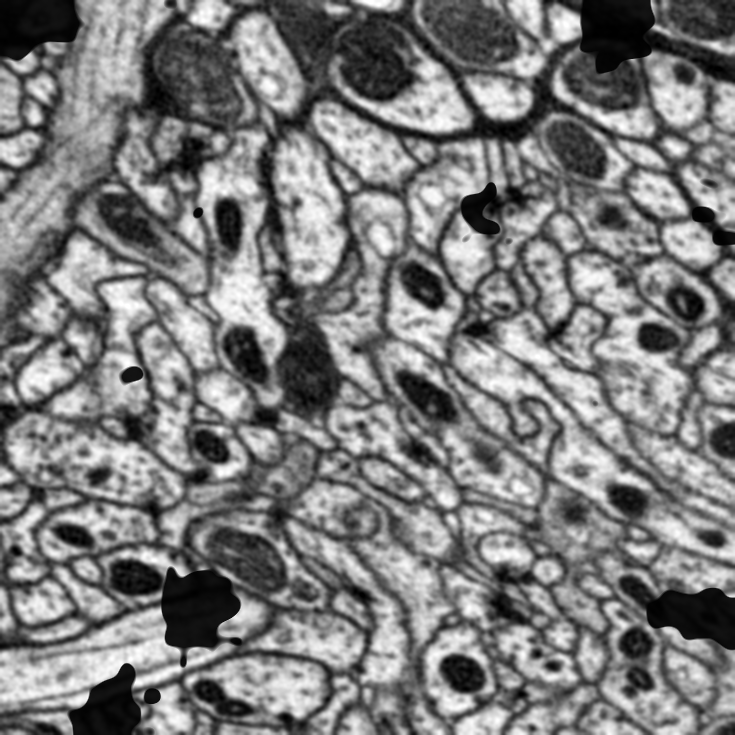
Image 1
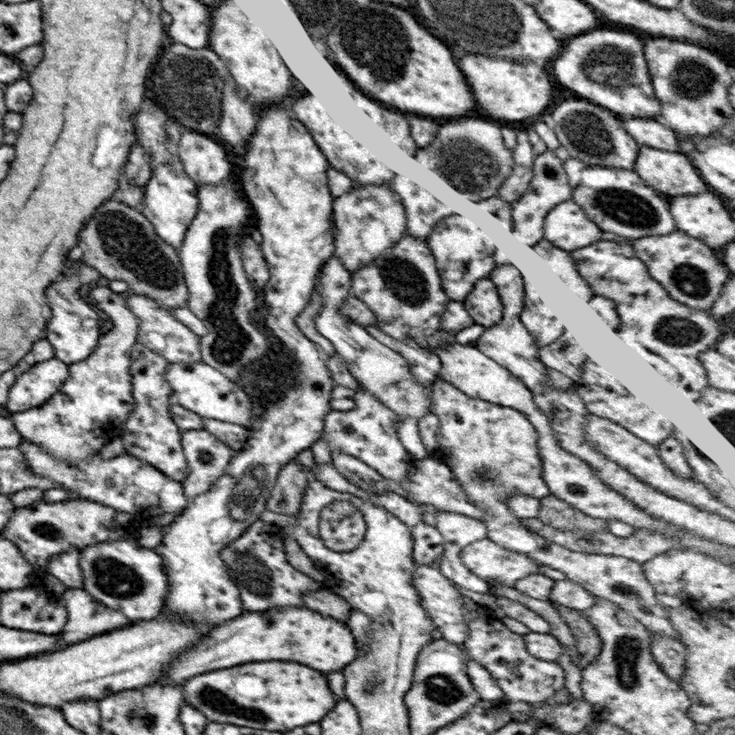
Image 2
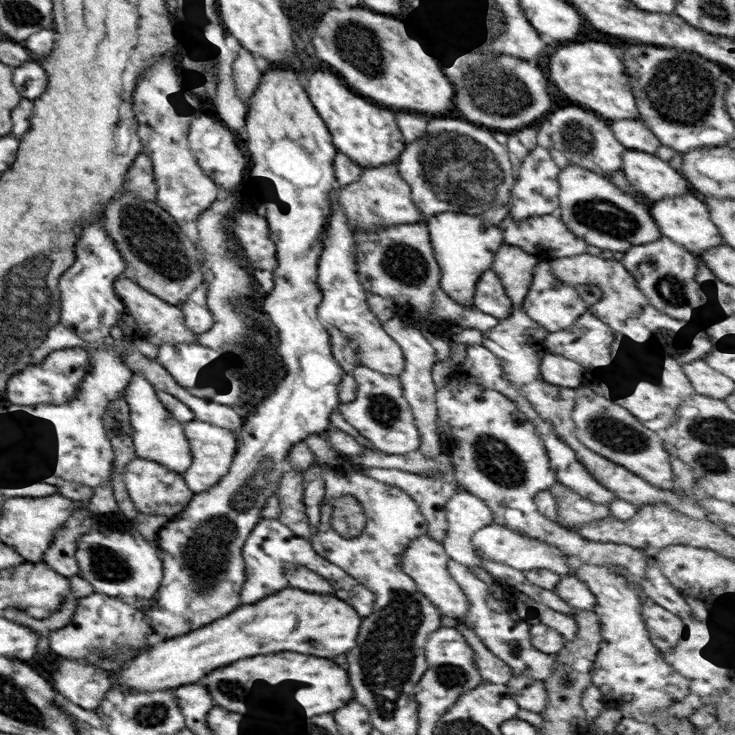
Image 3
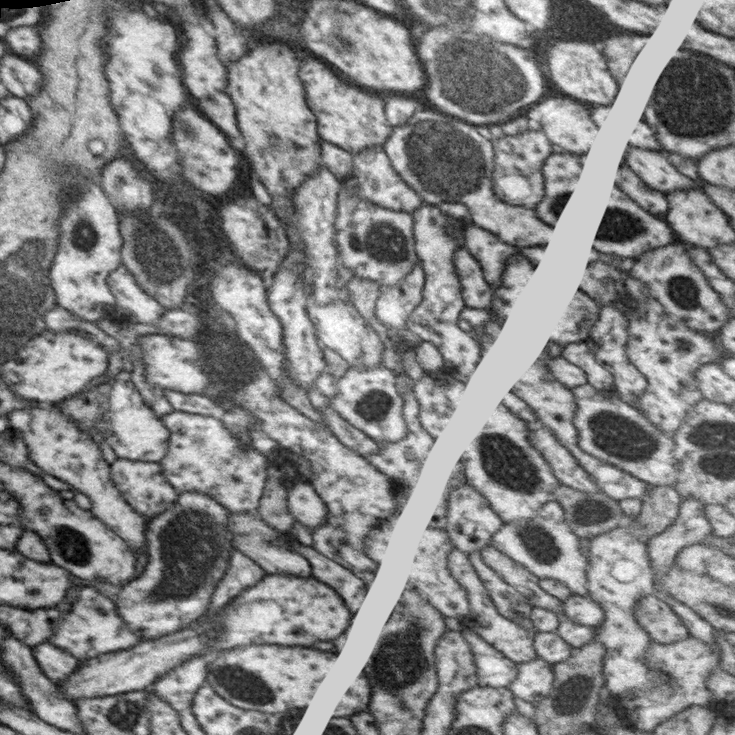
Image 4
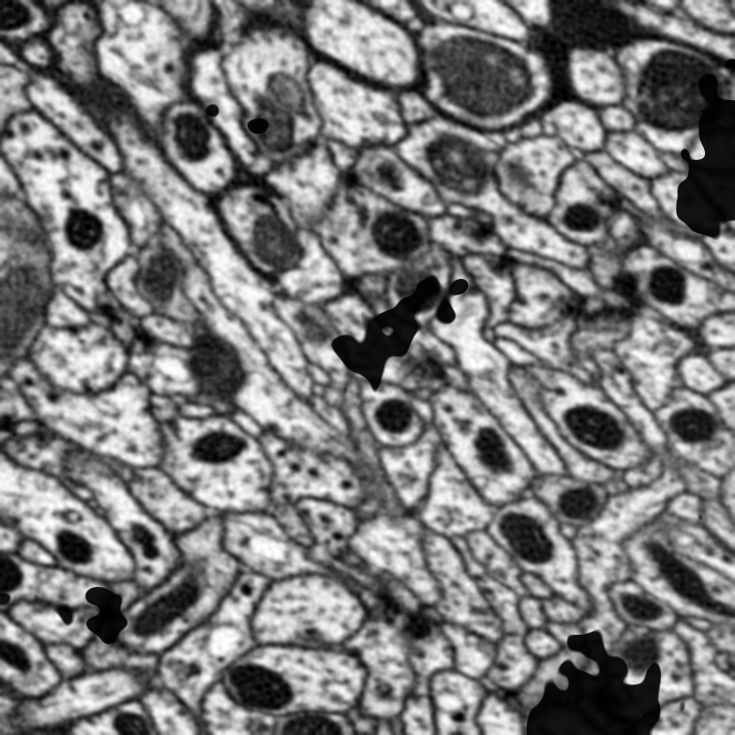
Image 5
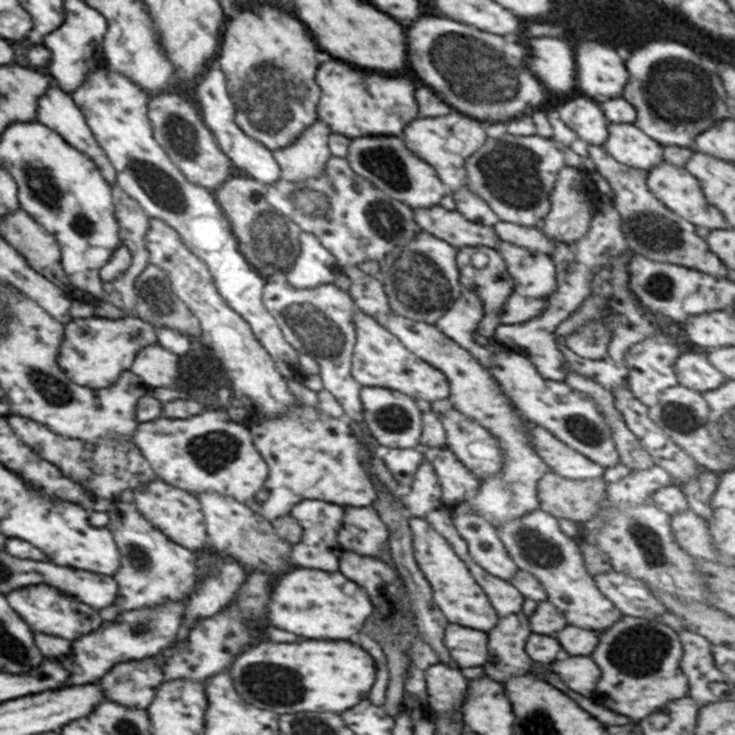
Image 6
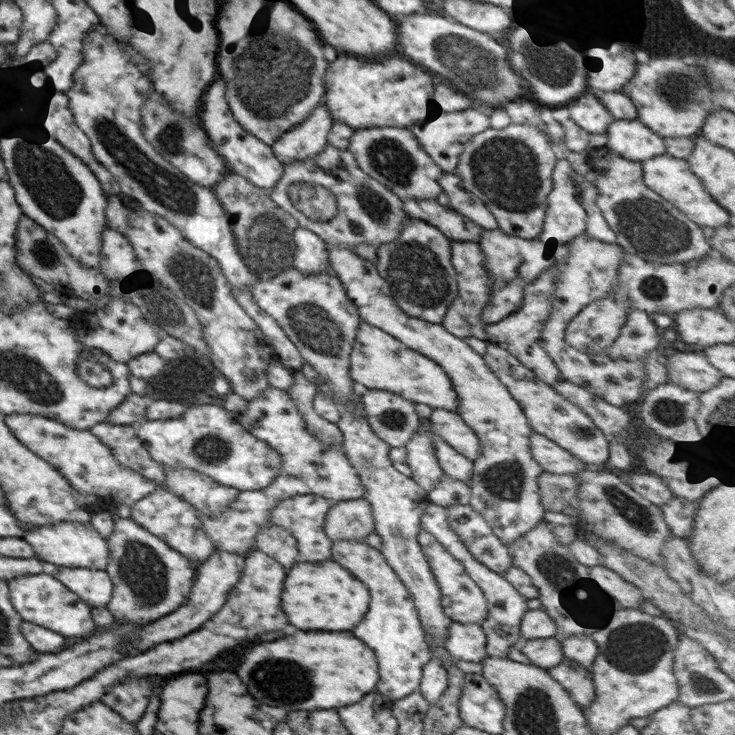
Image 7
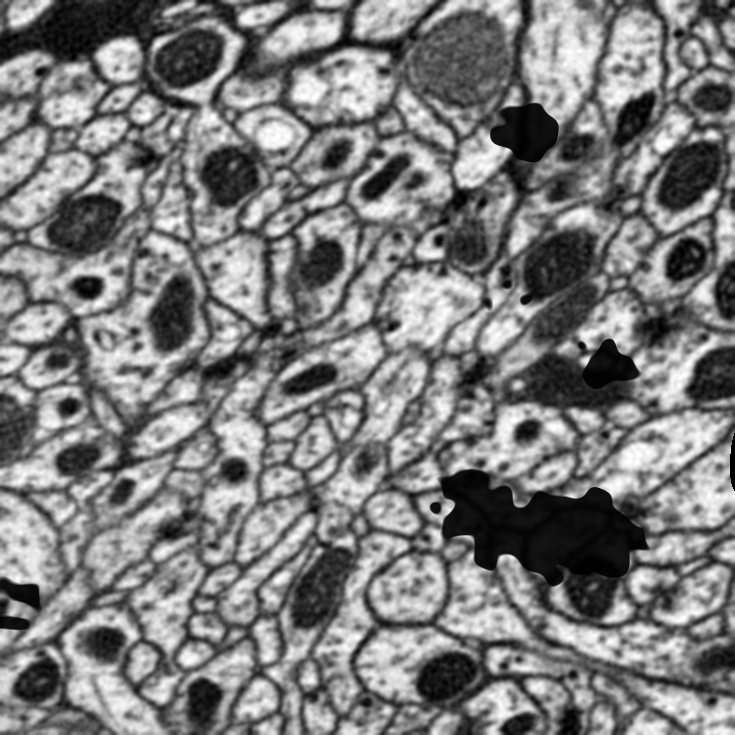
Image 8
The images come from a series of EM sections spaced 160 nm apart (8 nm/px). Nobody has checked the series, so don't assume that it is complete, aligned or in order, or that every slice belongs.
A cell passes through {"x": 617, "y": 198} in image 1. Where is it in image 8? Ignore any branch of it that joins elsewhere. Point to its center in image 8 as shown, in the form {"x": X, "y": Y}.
{"x": 171, "y": 216}

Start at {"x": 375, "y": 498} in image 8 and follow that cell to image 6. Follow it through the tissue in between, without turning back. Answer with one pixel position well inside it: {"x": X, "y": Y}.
{"x": 363, "y": 533}

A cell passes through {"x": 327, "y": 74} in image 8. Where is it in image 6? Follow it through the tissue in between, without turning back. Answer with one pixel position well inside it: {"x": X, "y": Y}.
{"x": 353, "y": 103}

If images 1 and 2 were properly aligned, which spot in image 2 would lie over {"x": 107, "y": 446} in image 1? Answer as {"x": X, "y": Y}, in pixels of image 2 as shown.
{"x": 101, "y": 452}

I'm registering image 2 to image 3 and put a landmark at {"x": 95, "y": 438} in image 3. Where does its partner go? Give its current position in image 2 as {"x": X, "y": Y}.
{"x": 89, "y": 444}

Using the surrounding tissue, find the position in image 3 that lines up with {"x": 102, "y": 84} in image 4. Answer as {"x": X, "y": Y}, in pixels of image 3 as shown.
{"x": 115, "y": 91}

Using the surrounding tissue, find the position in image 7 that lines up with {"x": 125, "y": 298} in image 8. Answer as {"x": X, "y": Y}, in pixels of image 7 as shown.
{"x": 609, "y": 298}

